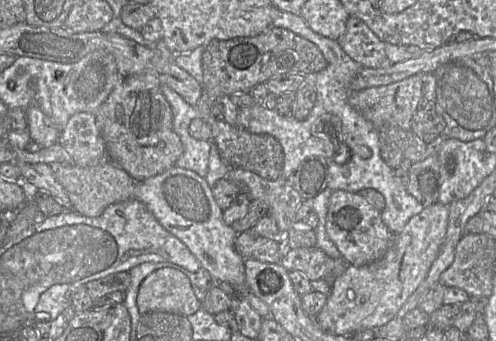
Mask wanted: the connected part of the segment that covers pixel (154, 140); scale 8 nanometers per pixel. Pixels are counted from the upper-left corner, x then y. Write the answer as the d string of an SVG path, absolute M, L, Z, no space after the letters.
M154 73L124 77L95 113L110 162L122 168L135 182L167 171L183 153L183 145L173 128L172 109L161 87Z

